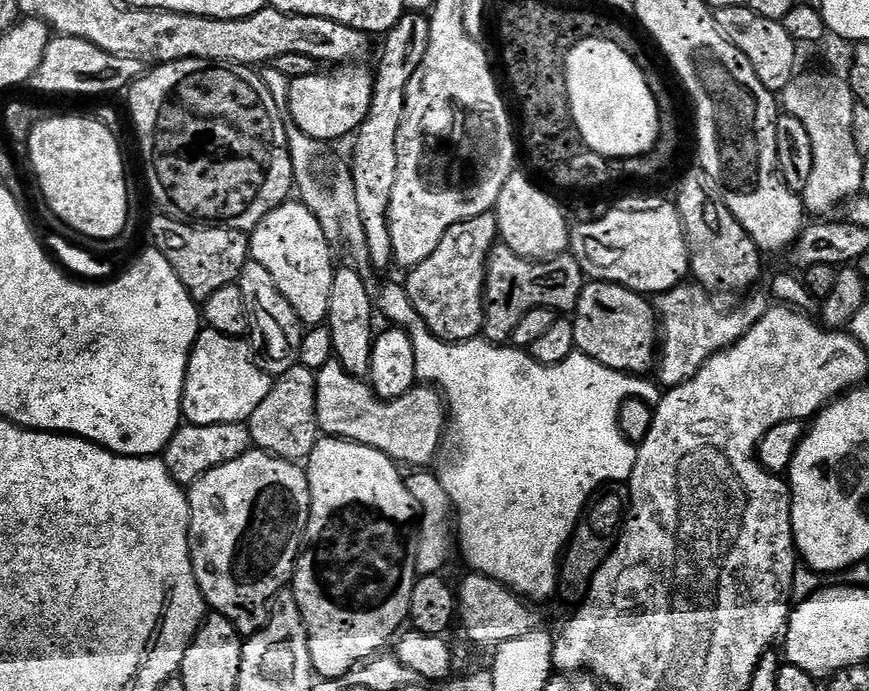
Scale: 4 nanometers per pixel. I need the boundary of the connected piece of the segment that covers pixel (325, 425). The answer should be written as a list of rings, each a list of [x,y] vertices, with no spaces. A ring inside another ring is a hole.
[[[333,359],[326,362],[316,373],[316,397],[318,406],[318,426],[324,436],[336,436],[339,440],[349,440],[365,444],[384,452],[397,465],[416,464],[412,466],[428,466],[436,456],[440,443],[446,440],[446,401],[439,391],[432,386],[417,386],[411,388],[402,398],[397,400],[382,400],[372,389],[367,379],[350,374],[342,366],[342,362]]]

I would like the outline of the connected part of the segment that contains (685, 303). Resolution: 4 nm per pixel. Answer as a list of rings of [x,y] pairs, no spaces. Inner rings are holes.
[[[685,282],[669,292],[659,293],[654,300],[662,337],[658,349],[659,383],[665,389],[676,388],[694,378],[707,360],[734,346],[768,312],[770,300],[765,296],[756,290],[740,298],[745,300],[738,301],[733,308],[723,308],[713,293],[695,282]]]

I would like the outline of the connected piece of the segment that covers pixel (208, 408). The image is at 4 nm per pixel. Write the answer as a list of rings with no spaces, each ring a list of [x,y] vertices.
[[[204,326],[188,355],[180,411],[187,423],[198,426],[243,424],[270,394],[272,382],[273,377],[261,370],[253,345],[247,339],[223,336],[218,330]]]

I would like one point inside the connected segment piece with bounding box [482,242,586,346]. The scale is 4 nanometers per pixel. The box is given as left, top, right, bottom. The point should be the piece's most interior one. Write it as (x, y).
(516, 285)

